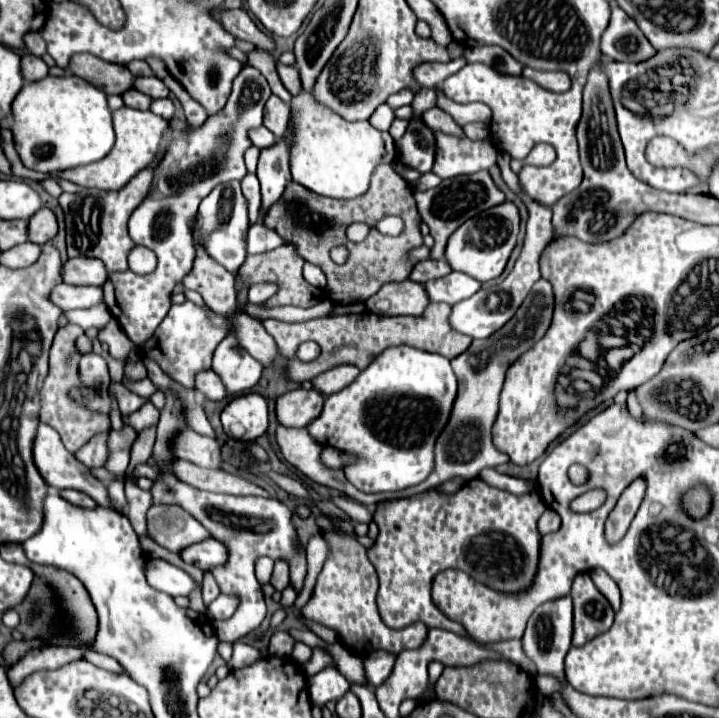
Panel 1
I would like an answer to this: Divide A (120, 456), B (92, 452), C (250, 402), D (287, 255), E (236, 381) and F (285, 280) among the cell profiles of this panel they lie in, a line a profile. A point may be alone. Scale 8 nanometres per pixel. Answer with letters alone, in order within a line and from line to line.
A
B
C
D F
E

